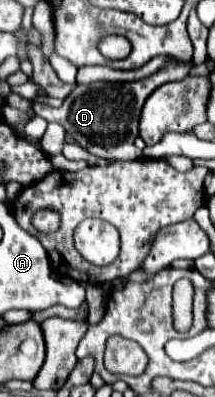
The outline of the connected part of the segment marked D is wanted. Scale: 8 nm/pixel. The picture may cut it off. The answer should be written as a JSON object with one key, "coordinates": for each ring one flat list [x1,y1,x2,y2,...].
{"coordinates":[[171,58,163,68,159,68,149,78,137,82,117,82,117,84,109,84,109,82,93,82,87,86,77,84,71,96,63,100,61,108,51,108,45,104,33,104,33,108,35,114,45,118,47,122,61,124,67,136,79,146,83,146,87,152,107,160,137,160,141,158,141,150,137,150,133,142,139,136,139,116,145,100,161,84,185,78,191,72,191,68,193,68,191,60,185,62]]}

